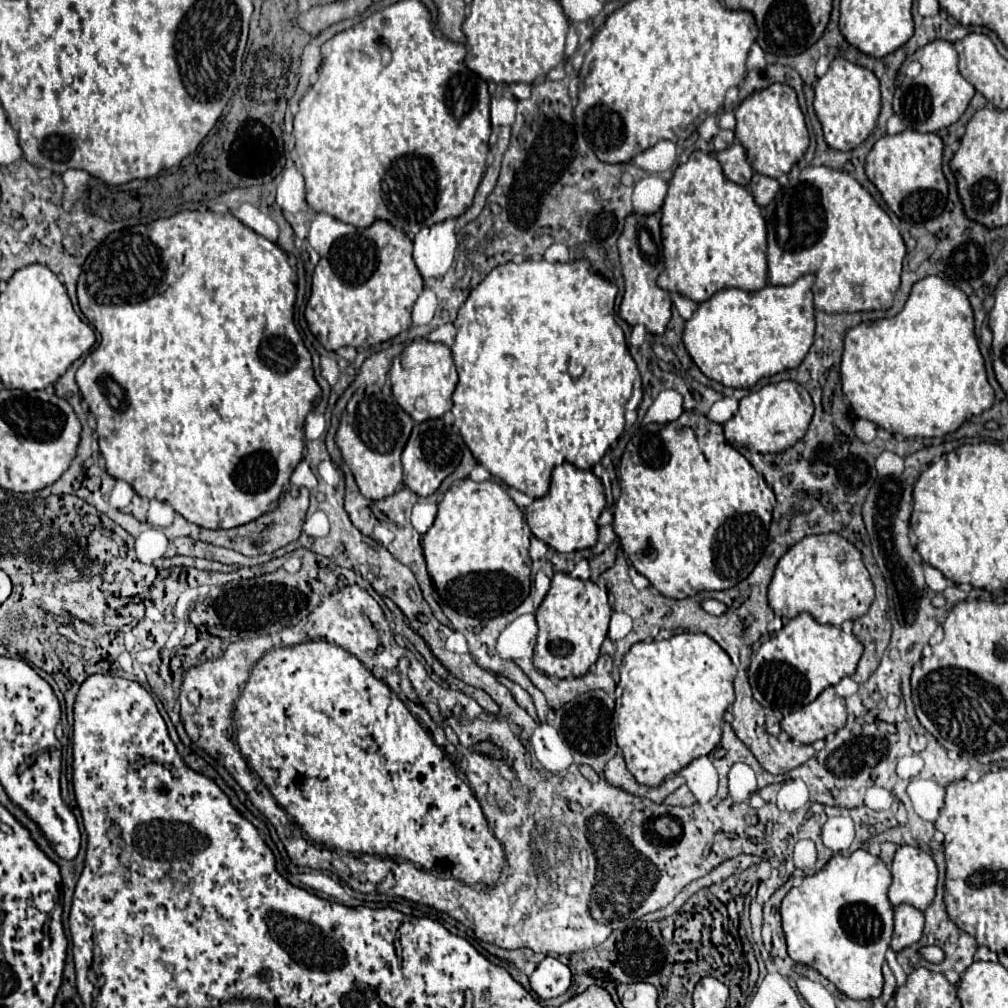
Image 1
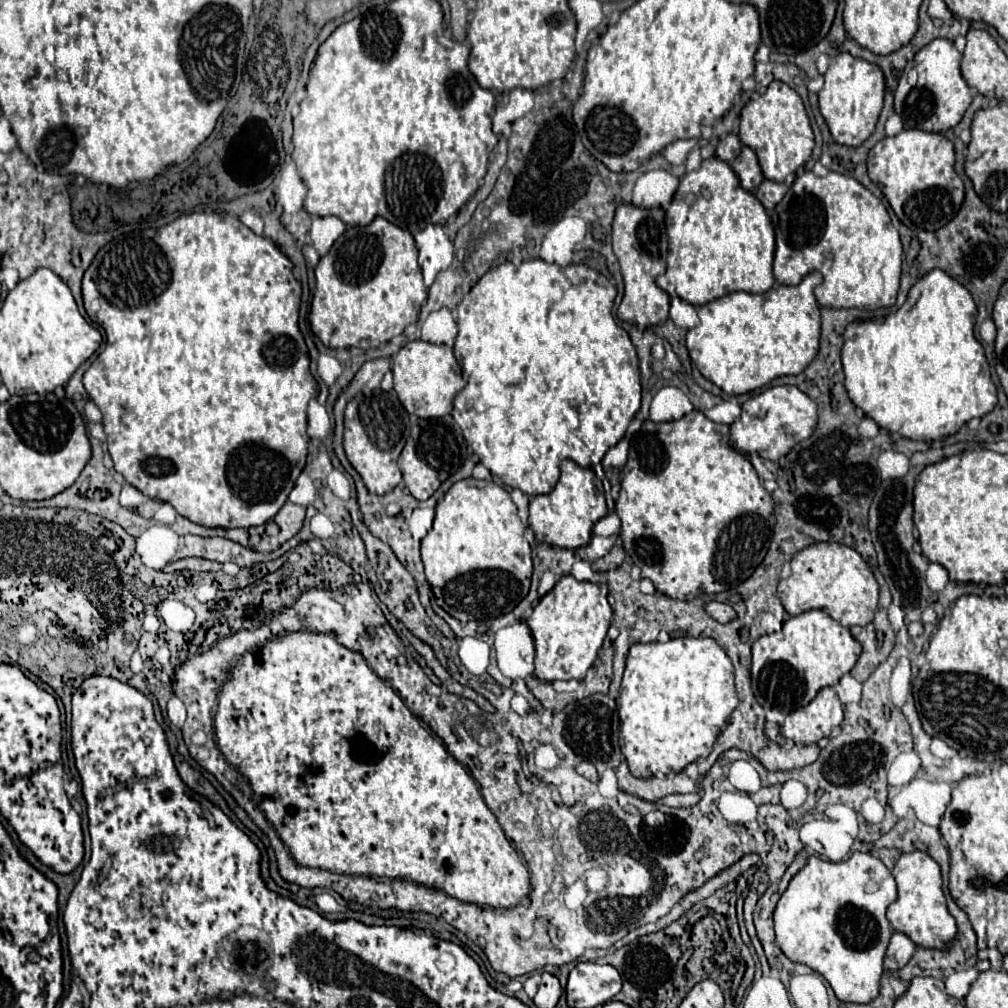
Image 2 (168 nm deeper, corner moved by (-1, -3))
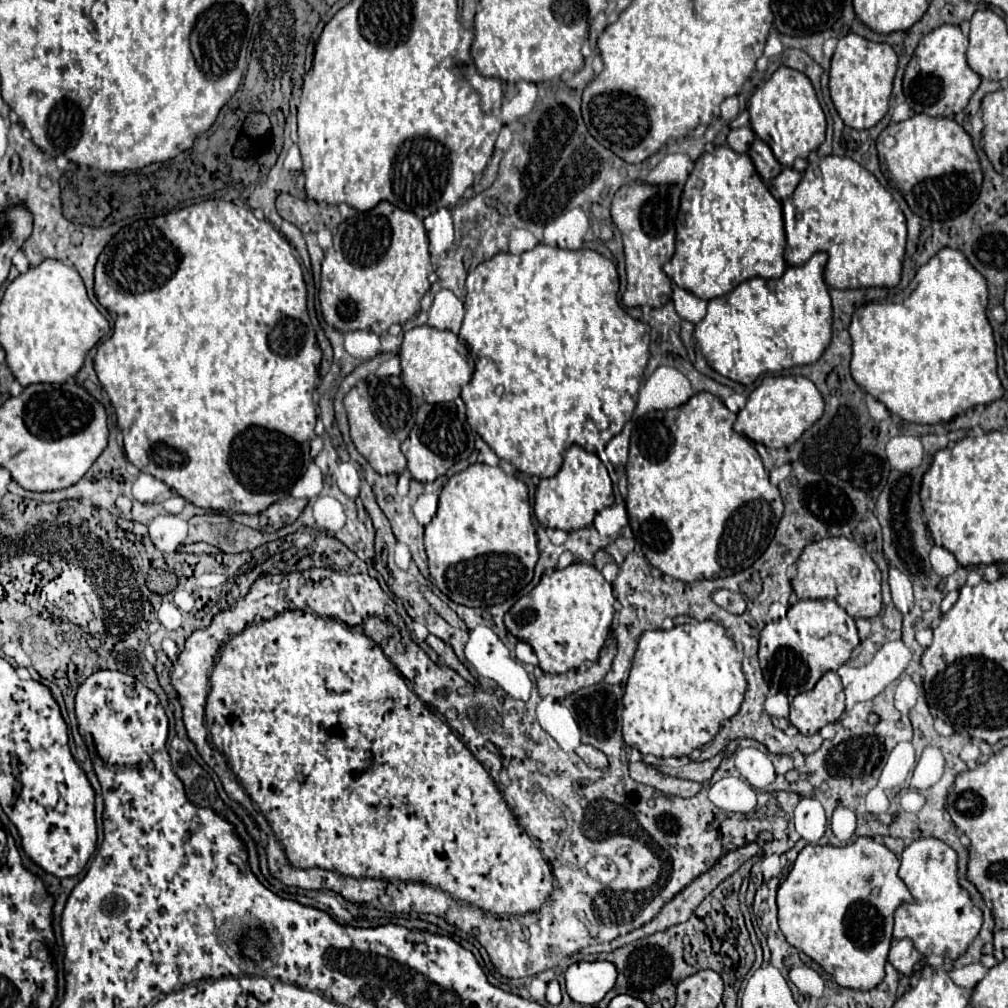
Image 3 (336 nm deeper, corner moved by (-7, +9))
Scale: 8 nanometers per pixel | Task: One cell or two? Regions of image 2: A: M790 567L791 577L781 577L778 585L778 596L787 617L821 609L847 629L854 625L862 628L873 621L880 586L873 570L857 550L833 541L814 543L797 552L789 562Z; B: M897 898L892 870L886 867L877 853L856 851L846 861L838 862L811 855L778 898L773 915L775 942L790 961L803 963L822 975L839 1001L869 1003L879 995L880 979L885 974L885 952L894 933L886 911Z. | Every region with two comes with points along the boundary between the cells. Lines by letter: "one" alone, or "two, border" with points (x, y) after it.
A: one
B: one

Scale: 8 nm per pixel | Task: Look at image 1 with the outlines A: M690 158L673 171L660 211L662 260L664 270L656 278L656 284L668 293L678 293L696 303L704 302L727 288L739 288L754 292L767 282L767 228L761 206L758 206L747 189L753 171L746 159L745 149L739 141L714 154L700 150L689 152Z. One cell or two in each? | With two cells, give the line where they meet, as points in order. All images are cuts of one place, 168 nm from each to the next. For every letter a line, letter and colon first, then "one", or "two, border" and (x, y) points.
A: two, border (714, 154), (723, 175), (727, 179), (746, 187)

